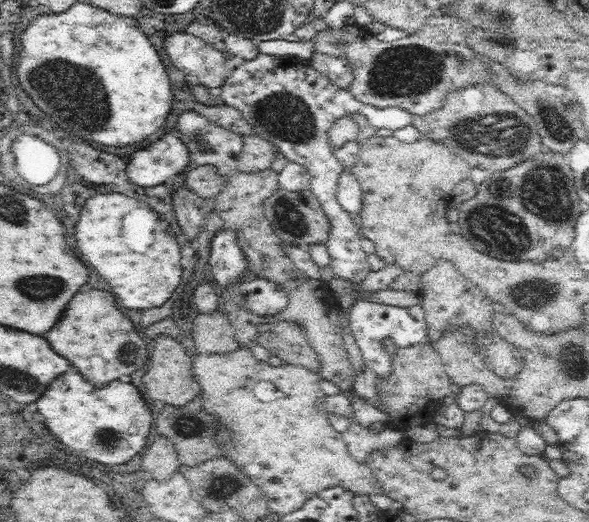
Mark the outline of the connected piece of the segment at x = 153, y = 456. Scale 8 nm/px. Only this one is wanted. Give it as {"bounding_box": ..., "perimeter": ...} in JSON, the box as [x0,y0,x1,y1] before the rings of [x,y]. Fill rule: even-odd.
{"bounding_box":[141,435,179,482],"perimeter":[[[163,435],[155,438],[141,454],[141,468],[158,482],[168,479],[179,464],[174,444]]]}

